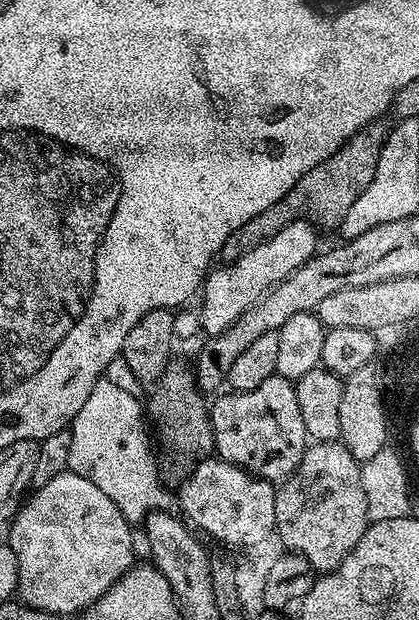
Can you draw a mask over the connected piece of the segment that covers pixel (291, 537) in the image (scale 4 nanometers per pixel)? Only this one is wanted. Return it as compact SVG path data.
M317 441L309 444L291 477L276 489L275 536L285 550L301 553L317 574L334 572L368 530L360 467L340 441Z

